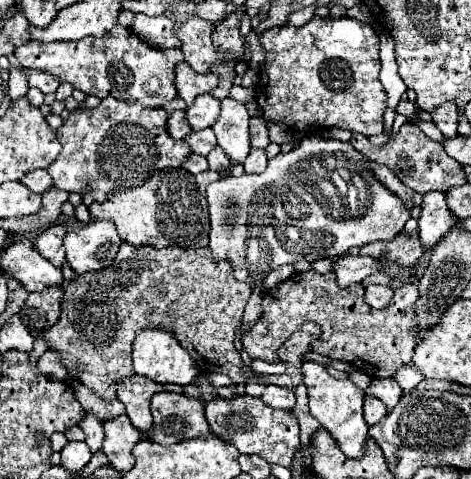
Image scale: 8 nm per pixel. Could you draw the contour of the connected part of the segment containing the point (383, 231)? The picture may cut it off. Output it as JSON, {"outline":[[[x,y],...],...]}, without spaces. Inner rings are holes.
{"outline":[[[305,137],[299,147],[289,153],[279,153],[269,159],[263,173],[221,177],[207,187],[207,203],[211,215],[209,249],[215,261],[229,261],[237,281],[251,287],[261,287],[269,271],[281,265],[293,265],[301,259],[317,261],[325,257],[341,257],[353,247],[361,247],[373,241],[391,241],[399,235],[409,219],[403,203],[387,191],[375,177],[371,177],[367,159],[343,141],[323,141],[317,137]],[[339,171],[349,171],[349,183]]]}

